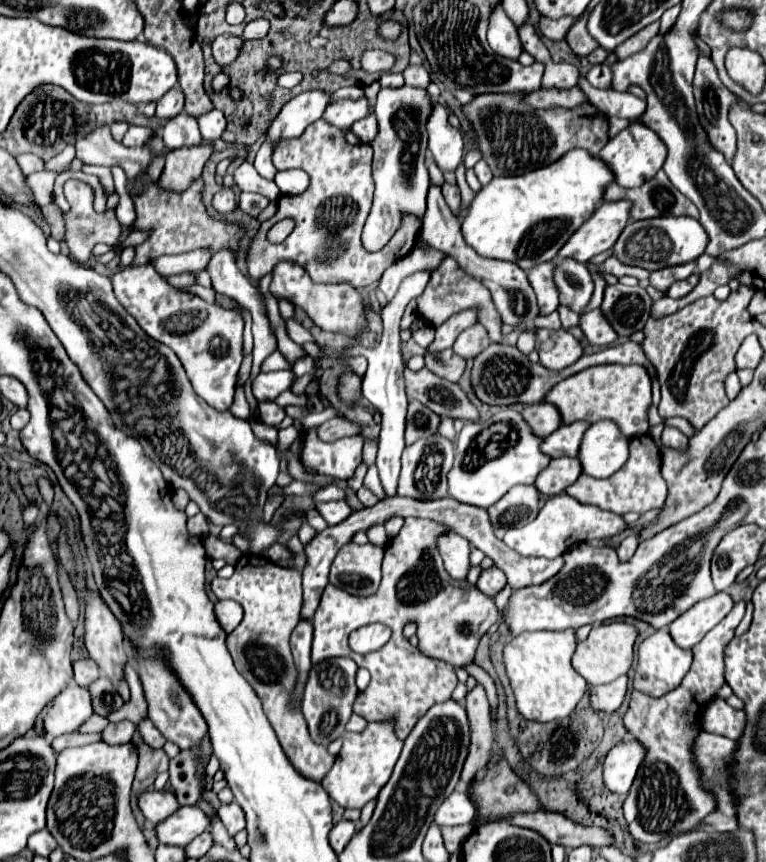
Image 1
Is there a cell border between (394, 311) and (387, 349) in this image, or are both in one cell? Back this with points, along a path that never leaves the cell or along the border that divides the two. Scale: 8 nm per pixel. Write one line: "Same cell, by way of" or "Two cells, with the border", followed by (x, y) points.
Same cell, by way of (384, 347)

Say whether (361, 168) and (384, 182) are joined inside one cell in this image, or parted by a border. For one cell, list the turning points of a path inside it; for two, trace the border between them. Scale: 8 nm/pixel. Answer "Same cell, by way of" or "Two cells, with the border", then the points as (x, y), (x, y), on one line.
Two cells, with the border (371, 144), (374, 151), (372, 162), (374, 199), (372, 200), (372, 209), (362, 232), (362, 244), (370, 252), (379, 251), (395, 235)

